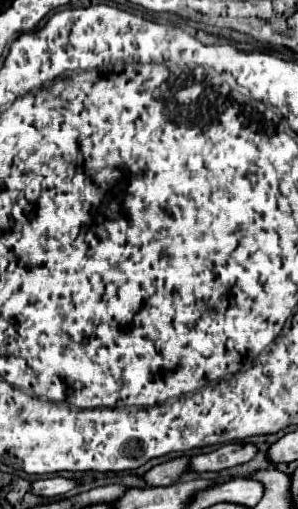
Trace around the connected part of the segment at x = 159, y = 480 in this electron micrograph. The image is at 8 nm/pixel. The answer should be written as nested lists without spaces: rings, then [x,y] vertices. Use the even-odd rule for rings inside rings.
[[[175,457],[161,465],[155,465],[147,471],[145,481],[147,485],[171,485],[175,483],[183,473],[189,471],[189,457]]]

